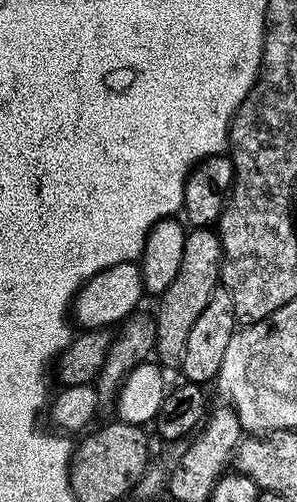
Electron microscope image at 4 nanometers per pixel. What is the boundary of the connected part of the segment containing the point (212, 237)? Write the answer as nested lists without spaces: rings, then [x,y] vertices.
[[[193,228],[187,233],[187,244],[183,248],[183,264],[179,264],[179,276],[167,288],[163,302],[171,309],[157,324],[158,347],[180,347],[191,332],[191,324],[195,324],[197,314],[203,312],[207,300],[211,300],[214,290],[218,289],[219,279],[223,274],[223,251],[221,235],[213,228]]]

